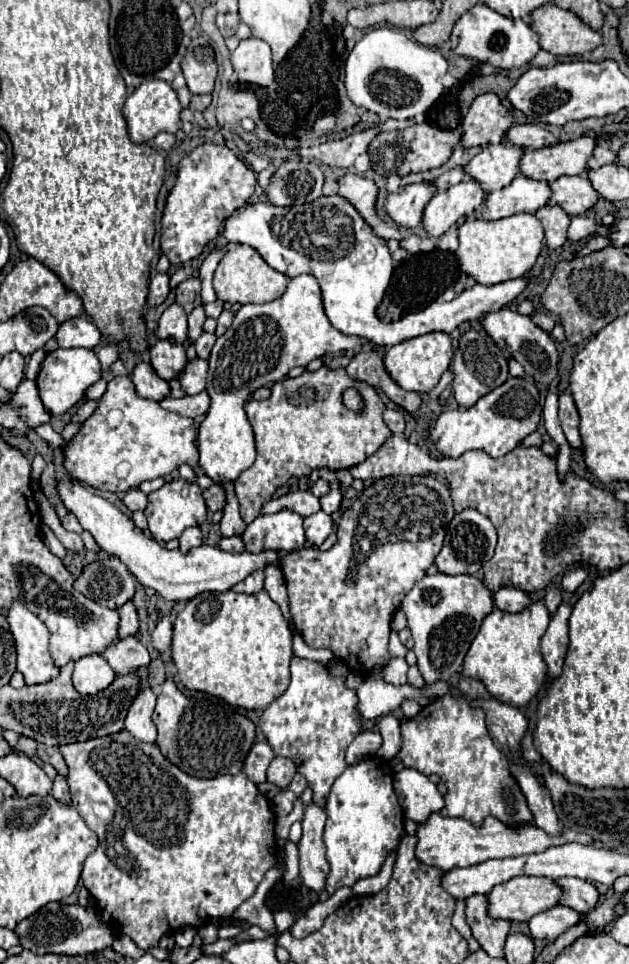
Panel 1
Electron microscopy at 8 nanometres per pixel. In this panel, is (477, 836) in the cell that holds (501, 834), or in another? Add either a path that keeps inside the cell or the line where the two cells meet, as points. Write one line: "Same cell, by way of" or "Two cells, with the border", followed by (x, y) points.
Same cell, by way of (499, 836)

